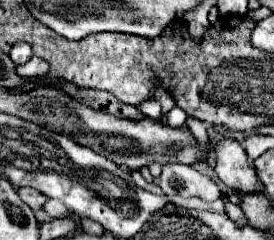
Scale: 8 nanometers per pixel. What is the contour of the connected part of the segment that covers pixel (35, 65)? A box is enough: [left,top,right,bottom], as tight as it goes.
[16,57,48,79]

